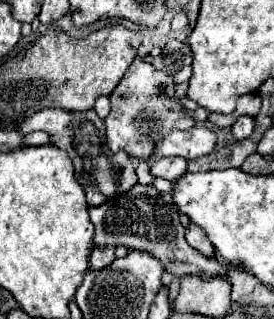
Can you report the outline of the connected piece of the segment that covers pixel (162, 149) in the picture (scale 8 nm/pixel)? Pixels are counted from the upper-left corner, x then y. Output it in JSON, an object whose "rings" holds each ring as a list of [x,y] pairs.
{"rings":[[[194,126],[192,130],[176,130],[158,142],[152,162],[162,156],[182,156],[186,160],[208,156],[214,152],[216,140],[216,132],[206,126]]]}

